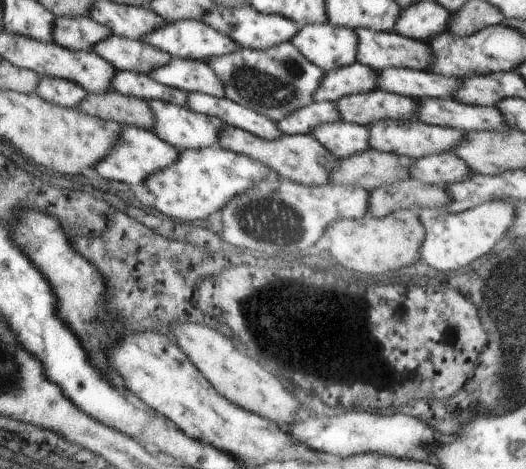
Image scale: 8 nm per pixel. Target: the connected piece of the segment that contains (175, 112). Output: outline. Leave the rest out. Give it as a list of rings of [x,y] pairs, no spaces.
[[[161,100],[149,101],[149,106],[156,119],[153,131],[179,152],[219,147],[221,130],[226,125],[220,118],[205,116],[186,106],[175,106]]]

